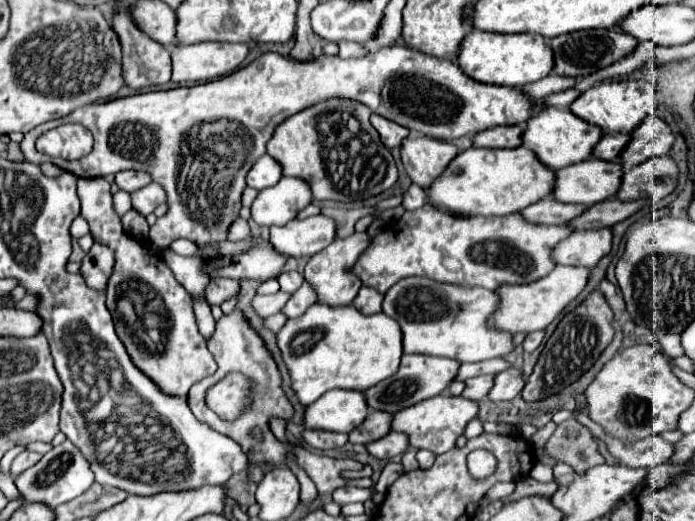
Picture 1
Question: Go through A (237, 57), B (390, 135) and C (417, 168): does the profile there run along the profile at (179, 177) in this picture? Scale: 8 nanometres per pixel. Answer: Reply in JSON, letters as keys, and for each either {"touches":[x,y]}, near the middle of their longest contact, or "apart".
{"A":{"touches":[221,76]},"B":{"touches":[393,122]},"C":{"touches":[432,137]}}

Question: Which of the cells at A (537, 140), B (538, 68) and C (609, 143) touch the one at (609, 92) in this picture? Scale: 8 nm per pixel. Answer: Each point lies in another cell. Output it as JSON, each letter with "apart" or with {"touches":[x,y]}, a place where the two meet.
{"A":{"touches":[585,121]},"B":"apart","C":{"touches":[615,133]}}

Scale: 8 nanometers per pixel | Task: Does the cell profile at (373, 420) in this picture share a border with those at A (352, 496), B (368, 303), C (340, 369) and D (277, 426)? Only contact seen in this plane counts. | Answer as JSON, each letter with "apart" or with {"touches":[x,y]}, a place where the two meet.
{"A":"apart","B":"apart","C":"apart","D":"apart"}

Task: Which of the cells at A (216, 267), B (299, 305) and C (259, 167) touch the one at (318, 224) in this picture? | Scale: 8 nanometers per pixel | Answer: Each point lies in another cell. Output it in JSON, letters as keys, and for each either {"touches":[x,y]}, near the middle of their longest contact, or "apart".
{"A":{"touches":[276,248]},"B":"apart","C":"apart"}

